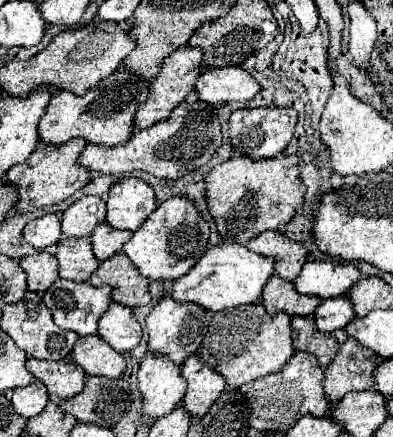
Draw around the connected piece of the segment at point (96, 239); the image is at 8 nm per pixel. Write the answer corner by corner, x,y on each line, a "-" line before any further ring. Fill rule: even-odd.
104,222
104,224
96,226
96,230
90,238
92,246
94,246
94,256
98,260
108,260
110,256
118,254
130,238
132,238
132,232
116,230
116,228
108,226
108,222

